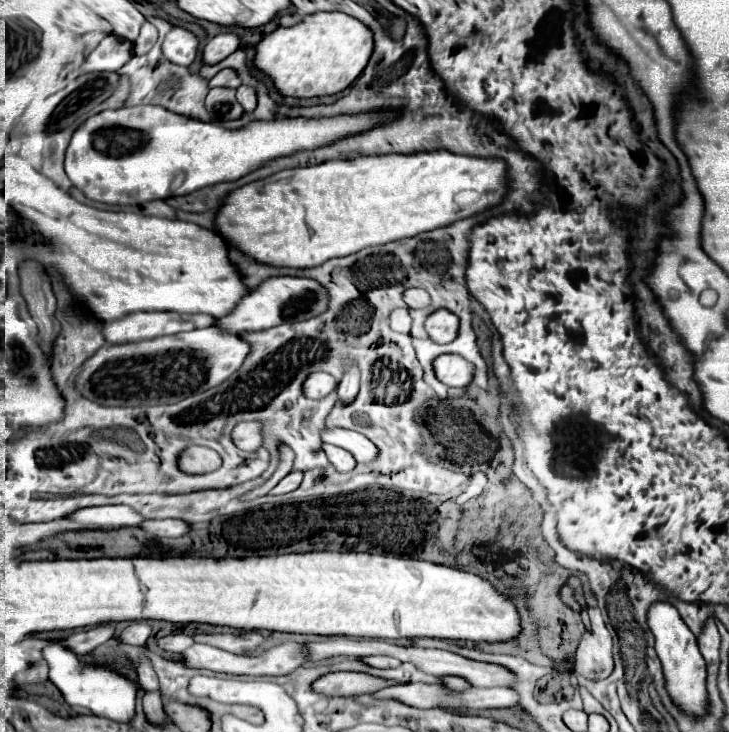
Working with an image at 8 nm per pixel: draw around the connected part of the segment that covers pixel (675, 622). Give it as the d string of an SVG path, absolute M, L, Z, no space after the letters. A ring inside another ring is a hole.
M657 601L649 605L647 611L647 625L651 633L655 635L655 651L663 663L663 673L667 681L667 691L671 699L685 711L685 713L695 713L703 715L707 709L707 691L705 691L705 659L699 653L697 639L681 619L679 611L667 603L667 601Z

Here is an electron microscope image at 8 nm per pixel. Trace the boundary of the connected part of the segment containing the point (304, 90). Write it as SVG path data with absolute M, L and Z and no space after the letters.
M313 13L295 27L279 27L257 43L253 65L269 75L281 95L319 97L347 89L365 71L373 55L373 31L359 19L341 13Z

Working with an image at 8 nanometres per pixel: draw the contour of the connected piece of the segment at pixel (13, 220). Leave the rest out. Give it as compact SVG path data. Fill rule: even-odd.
M7 153L3 157L3 185L5 199L11 207L7 219L7 239L15 255L21 259L37 259L45 267L55 265L73 293L83 297L93 315L101 321L115 321L133 311L183 311L225 317L245 295L249 295L245 277L229 259L225 239L213 229L179 219L171 221L141 213L101 211L83 205L59 189L49 177L35 171L17 153Z

